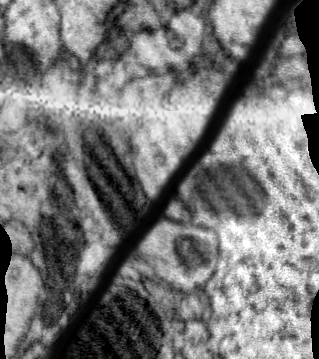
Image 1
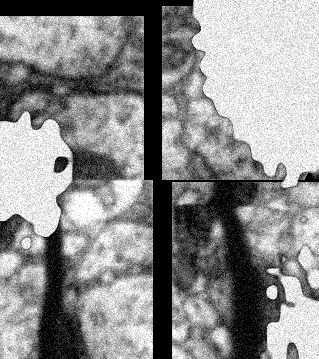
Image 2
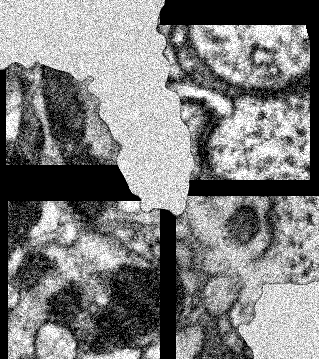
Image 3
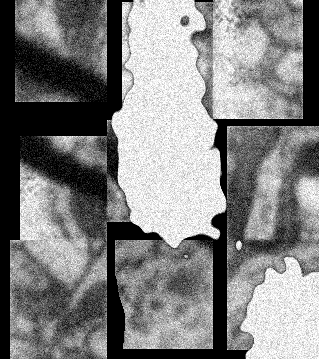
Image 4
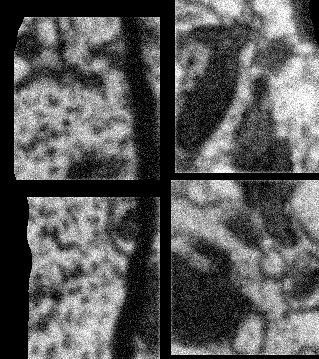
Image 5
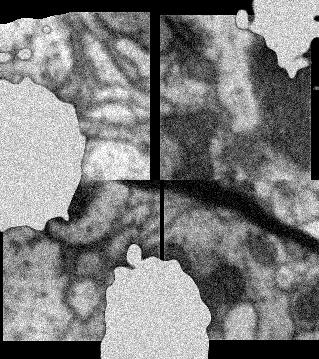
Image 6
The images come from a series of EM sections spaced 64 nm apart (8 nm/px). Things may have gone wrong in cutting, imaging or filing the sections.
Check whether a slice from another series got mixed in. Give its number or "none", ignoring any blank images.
none

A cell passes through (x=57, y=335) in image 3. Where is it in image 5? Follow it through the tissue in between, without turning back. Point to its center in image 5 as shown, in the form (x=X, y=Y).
(x=248, y=343)

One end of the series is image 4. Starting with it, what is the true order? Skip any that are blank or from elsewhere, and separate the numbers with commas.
4, 2, 1, 5, 6, 3

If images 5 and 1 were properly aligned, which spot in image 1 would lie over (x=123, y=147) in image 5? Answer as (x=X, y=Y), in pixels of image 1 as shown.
(x=206, y=166)

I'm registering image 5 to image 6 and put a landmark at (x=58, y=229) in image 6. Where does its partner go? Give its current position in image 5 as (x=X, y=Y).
(x=121, y=243)

